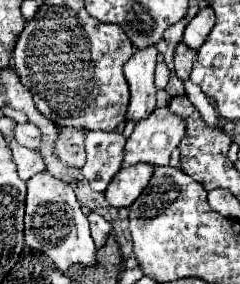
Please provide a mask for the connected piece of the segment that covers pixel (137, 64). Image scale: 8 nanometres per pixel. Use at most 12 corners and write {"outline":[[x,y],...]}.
{"outline":[[156,46],[124,64],[130,86],[128,118],[156,108]]}

